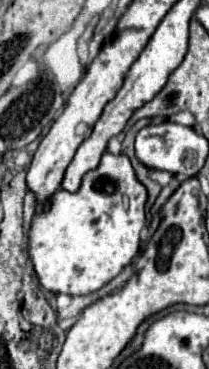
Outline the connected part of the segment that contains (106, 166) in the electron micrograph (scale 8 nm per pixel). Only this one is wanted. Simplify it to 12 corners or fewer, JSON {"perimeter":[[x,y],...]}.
{"perimeter":[[104,153],[36,209],[28,255],[50,293],[88,295],[138,253],[146,187]]}

